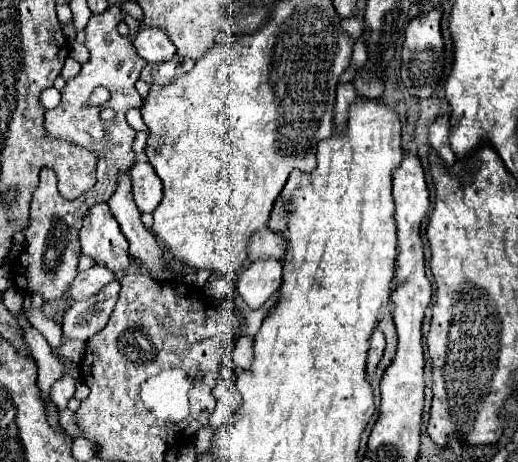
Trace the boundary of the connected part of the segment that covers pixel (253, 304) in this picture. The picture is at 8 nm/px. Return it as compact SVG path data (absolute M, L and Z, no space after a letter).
M261 258L249 264L237 280L237 292L251 310L259 310L281 286L281 262L277 258Z

